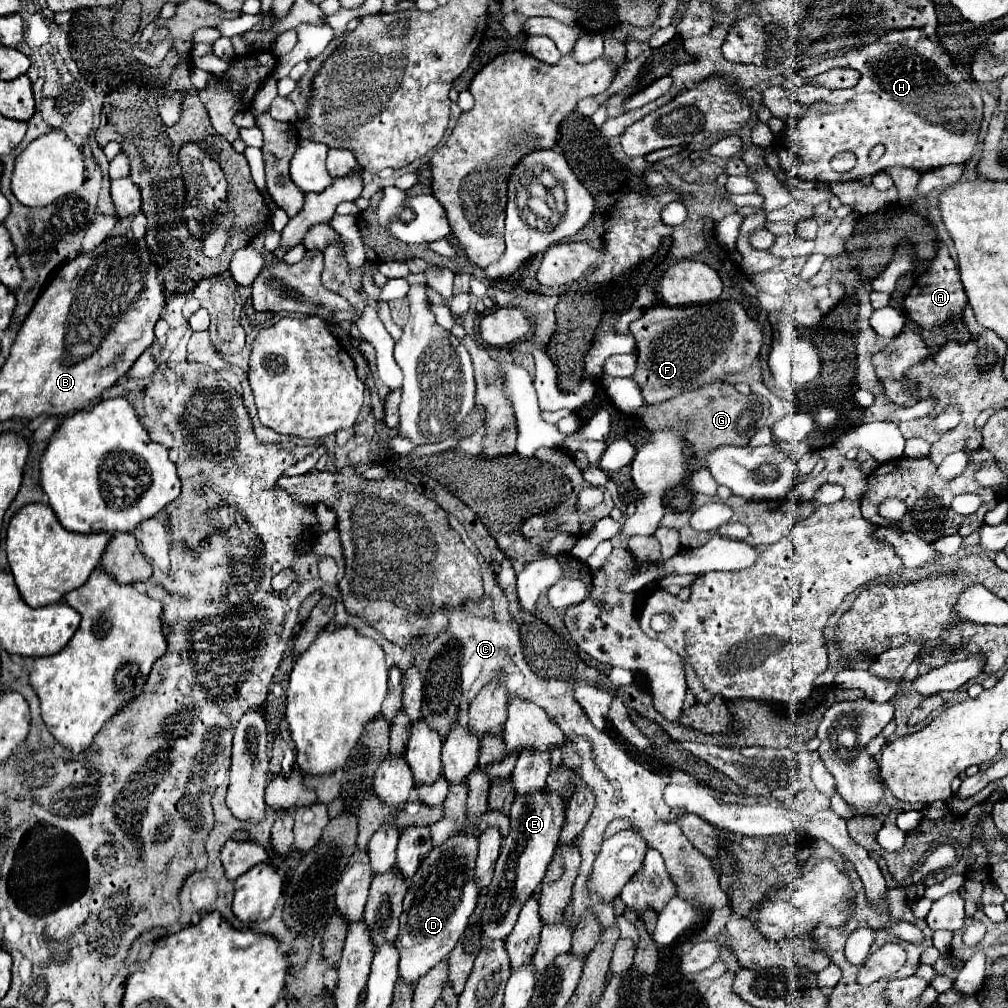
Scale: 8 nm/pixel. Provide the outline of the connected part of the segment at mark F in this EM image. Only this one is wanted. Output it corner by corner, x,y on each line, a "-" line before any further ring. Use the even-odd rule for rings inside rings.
713,301
705,305
693,305
693,307
665,307
655,305
643,313
637,321
629,325
635,343
637,343
637,369
635,369
635,381
643,393
645,403
659,403
667,401
687,389
697,389
711,381
721,381
725,373
735,371
747,371
749,365
757,359
763,335
759,325
747,315
743,305
737,301

